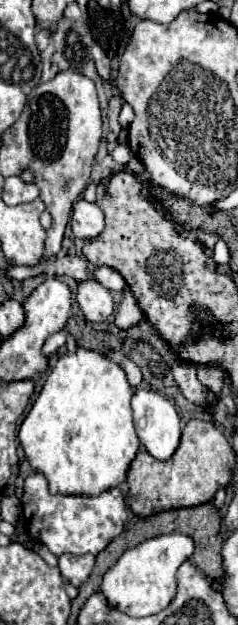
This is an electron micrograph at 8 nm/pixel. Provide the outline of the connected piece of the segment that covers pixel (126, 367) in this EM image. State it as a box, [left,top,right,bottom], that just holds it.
[108,351,142,386]

